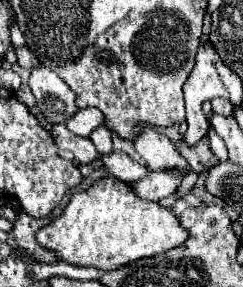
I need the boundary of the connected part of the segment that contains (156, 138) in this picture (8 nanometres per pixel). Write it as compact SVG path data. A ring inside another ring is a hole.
M154 128L142 130L134 138L134 148L140 158L146 160L148 168L152 170L170 170L170 168L180 168L188 172L186 160L178 154L178 150L172 146L168 136L156 132Z

